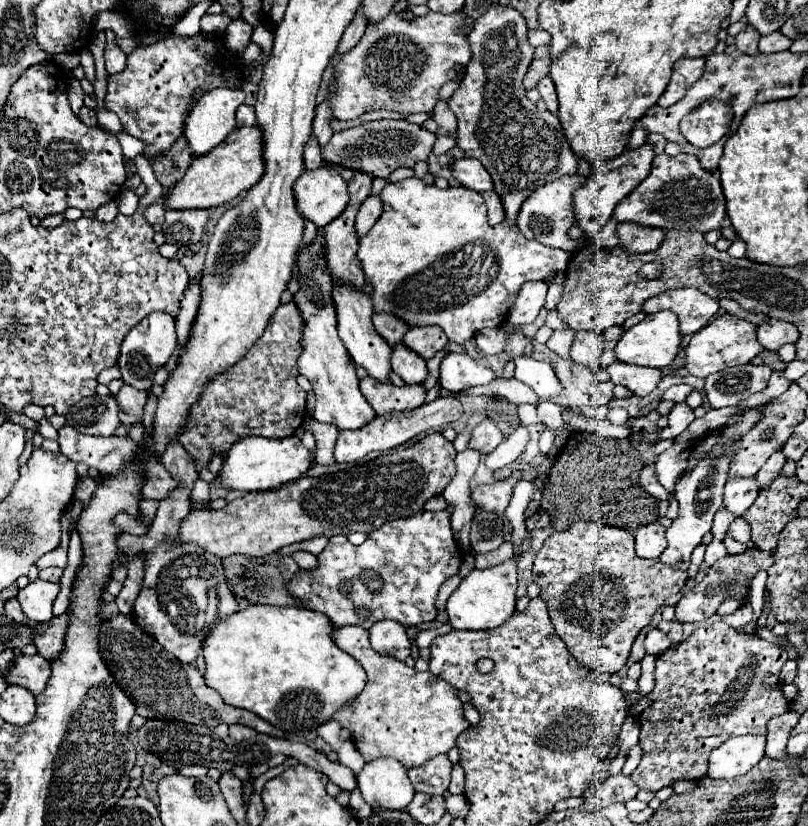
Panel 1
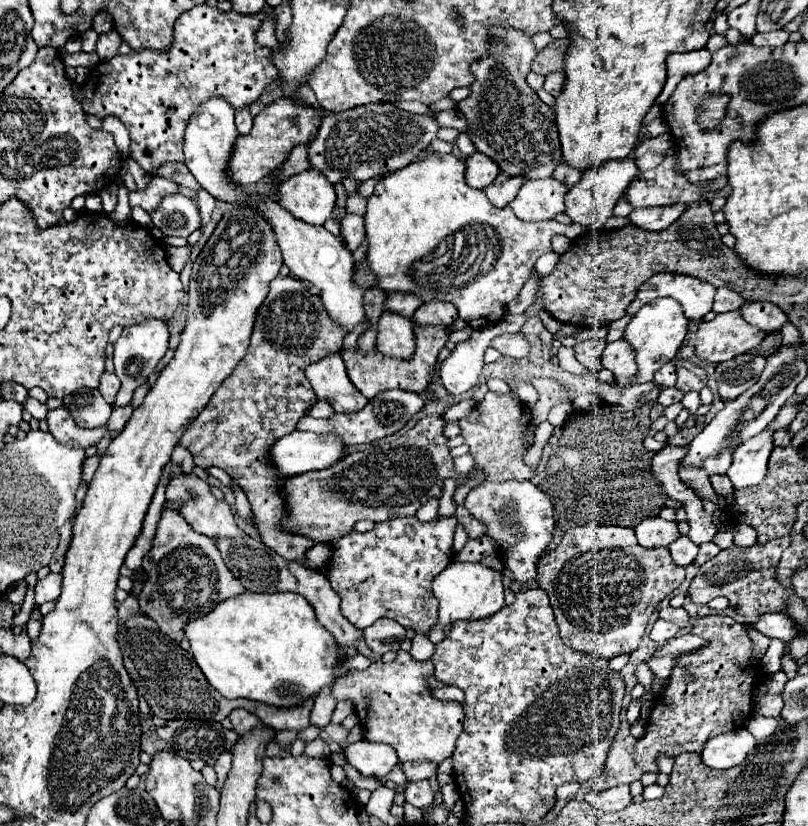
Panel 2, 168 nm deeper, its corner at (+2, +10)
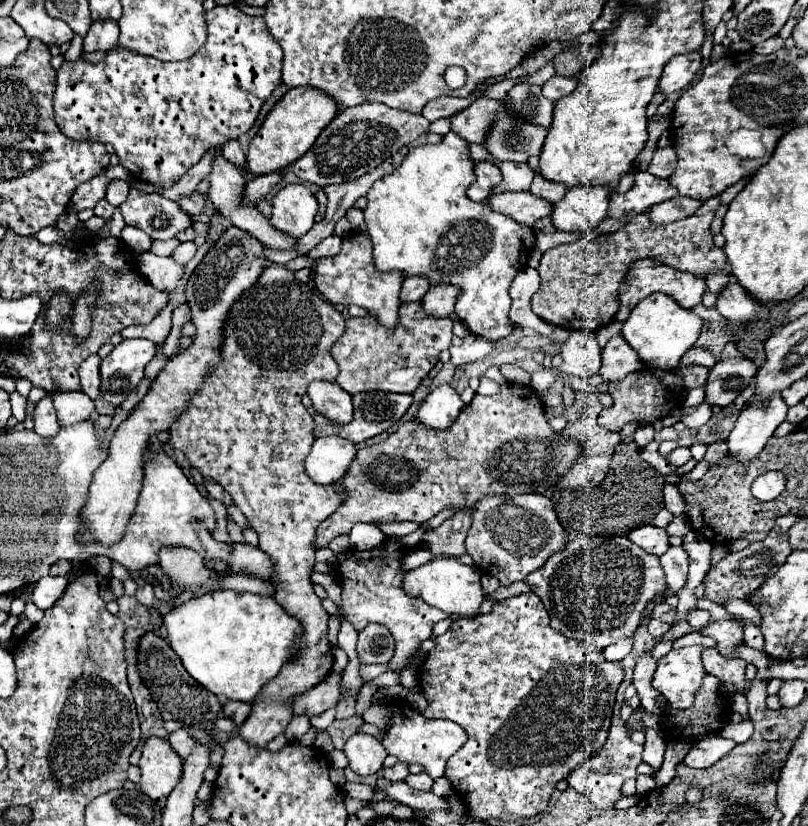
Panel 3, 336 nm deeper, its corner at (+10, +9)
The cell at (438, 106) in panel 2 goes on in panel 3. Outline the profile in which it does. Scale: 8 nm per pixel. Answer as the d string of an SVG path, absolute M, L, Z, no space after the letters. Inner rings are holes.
M527 74L518 78L506 78L501 82L495 83L492 86L490 86L489 89L481 95L481 97L503 100L507 92L514 85L522 82L523 77L525 76L527 76Z

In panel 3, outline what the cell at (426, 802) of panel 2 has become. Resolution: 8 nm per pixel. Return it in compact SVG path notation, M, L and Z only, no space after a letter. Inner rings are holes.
M422 772L422 774L410 774L404 782L410 784L414 790L422 790L422 792L432 790L432 784L434 784L434 780L426 772Z

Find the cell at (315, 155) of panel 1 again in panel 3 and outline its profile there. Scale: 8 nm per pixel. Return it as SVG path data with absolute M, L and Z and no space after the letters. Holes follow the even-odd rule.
M274 172L274 174L264 174L264 176L256 176L254 180L250 180L248 184L246 184L246 192L244 192L244 202L258 202L258 200L262 200L266 194L268 194L268 190L274 186L274 184L278 184L280 182L280 172Z

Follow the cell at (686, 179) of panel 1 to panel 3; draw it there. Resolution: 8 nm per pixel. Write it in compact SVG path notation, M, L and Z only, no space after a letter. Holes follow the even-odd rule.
M636 172L636 184L630 192L610 194L606 216L628 222L636 214L642 214L654 204L660 204L674 196L674 186L670 186L668 180L660 180L648 172Z

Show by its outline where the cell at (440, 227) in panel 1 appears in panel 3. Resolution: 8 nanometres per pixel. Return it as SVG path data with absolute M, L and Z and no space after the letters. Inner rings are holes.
M448 132L440 144L422 144L410 148L404 162L388 176L380 178L366 194L368 208L364 210L368 234L374 244L374 264L378 270L400 270L406 276L428 276L430 284L456 284L464 292L456 302L456 314L470 328L472 334L498 342L514 332L514 324L508 318L510 296L508 286L520 270L526 266L528 254L534 248L534 230L518 226L512 218L490 210L486 202L472 202L466 190L476 180L474 160L470 158L470 144L456 132Z

